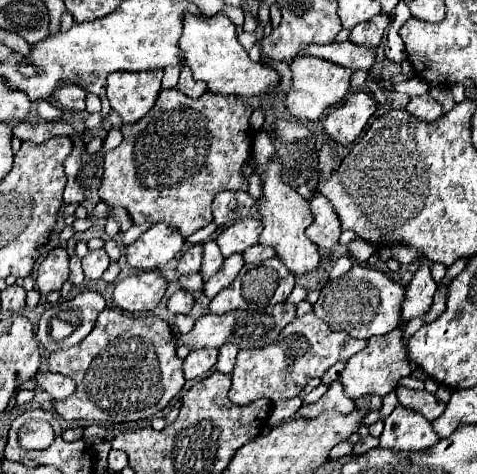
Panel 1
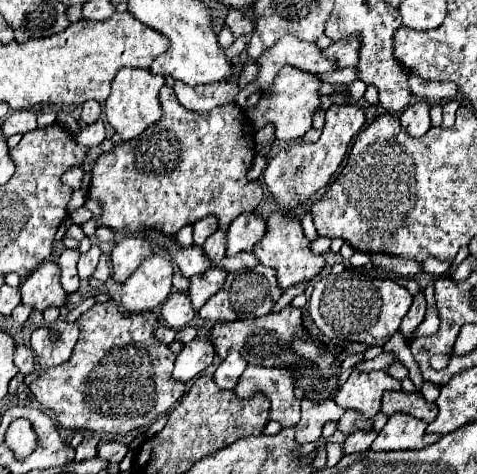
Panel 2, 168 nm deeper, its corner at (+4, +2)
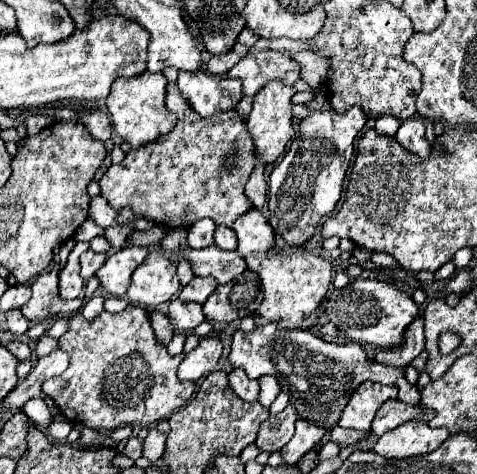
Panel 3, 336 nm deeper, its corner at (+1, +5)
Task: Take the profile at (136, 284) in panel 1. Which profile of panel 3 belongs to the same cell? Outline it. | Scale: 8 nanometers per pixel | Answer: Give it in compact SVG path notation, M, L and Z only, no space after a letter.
M150 250L146 260L136 268L126 298L134 306L156 308L170 300L178 288L180 280L176 274L176 262L170 262L162 250Z

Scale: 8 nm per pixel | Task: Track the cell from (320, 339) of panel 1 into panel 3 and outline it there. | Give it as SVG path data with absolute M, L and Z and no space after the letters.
M290 402L280 414L270 416L258 432L256 444L260 450L266 452L276 452L280 450L294 434L294 422L296 422L298 414L296 414L296 406Z

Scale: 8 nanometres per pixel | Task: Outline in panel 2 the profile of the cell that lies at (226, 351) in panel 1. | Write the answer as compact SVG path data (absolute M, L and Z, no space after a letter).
M231 349L227 359L217 367L215 371L215 383L221 387L221 389L229 389L233 391L235 389L235 383L239 383L243 371L247 367L247 361L243 361L243 357L239 355L239 351Z

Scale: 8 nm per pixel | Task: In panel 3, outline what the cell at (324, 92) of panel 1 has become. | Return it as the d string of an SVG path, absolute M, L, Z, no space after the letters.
M272 80L268 82L256 96L254 96L254 106L252 112L246 120L248 132L254 140L256 146L256 156L260 156L266 164L272 164L286 148L286 144L294 138L296 130L292 126L292 96L296 94L294 86L290 84L282 84L282 80Z

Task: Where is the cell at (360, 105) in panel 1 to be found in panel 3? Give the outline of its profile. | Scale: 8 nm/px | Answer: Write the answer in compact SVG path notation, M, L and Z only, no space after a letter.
M360 106L346 112L316 110L306 116L298 134L288 144L288 150L270 172L268 208L270 226L292 246L304 244L340 200L342 182L354 154L354 138L366 124L366 114Z

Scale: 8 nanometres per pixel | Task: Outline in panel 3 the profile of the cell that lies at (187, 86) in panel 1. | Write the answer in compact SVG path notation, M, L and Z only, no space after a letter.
M198 70L194 74L180 72L178 90L184 100L202 116L208 118L212 114L232 110L242 98L242 82L236 78L214 76L210 72Z

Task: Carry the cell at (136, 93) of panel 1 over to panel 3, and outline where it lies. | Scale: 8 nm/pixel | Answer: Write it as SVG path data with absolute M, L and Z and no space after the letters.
M142 72L134 78L118 78L112 84L110 96L106 98L108 112L112 114L114 130L132 146L138 148L150 140L156 140L160 134L166 134L176 124L174 112L166 108L166 78L162 72Z

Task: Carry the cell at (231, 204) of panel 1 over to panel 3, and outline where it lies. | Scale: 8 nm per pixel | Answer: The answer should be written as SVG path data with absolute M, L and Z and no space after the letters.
M202 218L202 220L194 222L188 228L188 244L194 248L206 248L206 246L214 244L214 240L212 240L214 228L216 228L216 224L210 218Z

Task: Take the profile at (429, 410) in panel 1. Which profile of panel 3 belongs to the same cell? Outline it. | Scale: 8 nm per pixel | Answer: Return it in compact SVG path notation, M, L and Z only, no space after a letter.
M388 400L386 404L382 404L376 412L374 424L372 424L372 432L376 436L382 436L384 432L408 422L408 420L422 420L422 422L430 422L434 418L434 410L424 408L424 406L410 406L404 404L402 400Z

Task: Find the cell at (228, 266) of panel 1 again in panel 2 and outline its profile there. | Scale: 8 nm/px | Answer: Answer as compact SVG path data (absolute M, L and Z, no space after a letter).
M209 269L205 271L203 275L197 275L197 277L191 277L191 285L189 285L189 297L191 297L191 303L193 307L199 311L205 301L215 295L223 283L225 283L225 277L227 273L221 271L221 269Z

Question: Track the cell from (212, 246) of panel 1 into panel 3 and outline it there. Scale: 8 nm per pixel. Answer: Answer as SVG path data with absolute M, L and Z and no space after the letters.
M218 226L216 232L214 232L214 242L218 248L222 250L236 250L236 236L234 236L234 230L228 228L228 226Z

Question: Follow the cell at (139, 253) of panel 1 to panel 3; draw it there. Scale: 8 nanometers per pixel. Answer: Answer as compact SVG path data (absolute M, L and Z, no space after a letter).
M130 246L108 256L106 264L96 272L100 284L108 290L110 296L122 296L132 280L134 270L144 262L148 248Z

